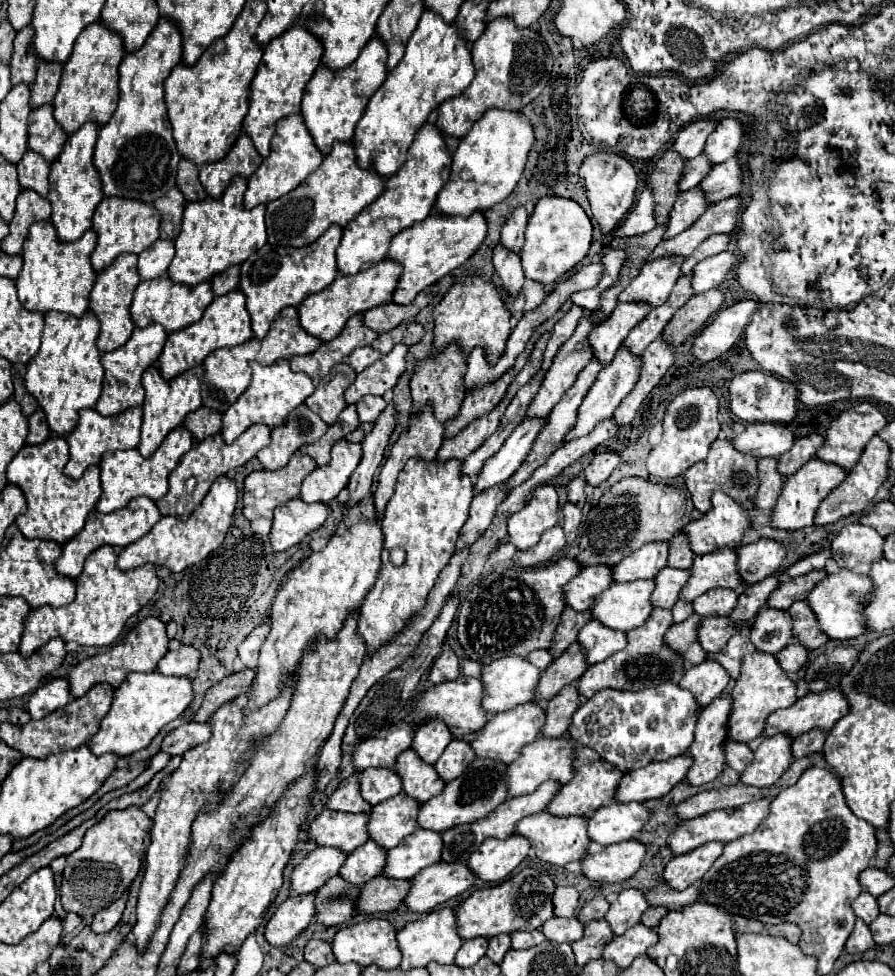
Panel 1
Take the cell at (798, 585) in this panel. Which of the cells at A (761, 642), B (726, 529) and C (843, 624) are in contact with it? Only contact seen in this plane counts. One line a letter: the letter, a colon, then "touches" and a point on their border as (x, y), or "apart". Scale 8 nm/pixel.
A: touches (778, 608)
B: apart
C: touches (815, 586)

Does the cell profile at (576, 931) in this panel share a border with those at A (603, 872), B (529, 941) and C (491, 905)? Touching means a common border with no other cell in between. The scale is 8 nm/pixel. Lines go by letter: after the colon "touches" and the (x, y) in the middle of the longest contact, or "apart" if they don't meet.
A: apart
B: touches (544, 934)
C: touches (547, 920)

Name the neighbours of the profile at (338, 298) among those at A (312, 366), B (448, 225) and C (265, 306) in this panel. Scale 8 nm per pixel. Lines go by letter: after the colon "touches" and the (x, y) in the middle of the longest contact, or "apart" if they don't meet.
A: touches (343, 327)
B: touches (399, 275)
C: touches (318, 290)

